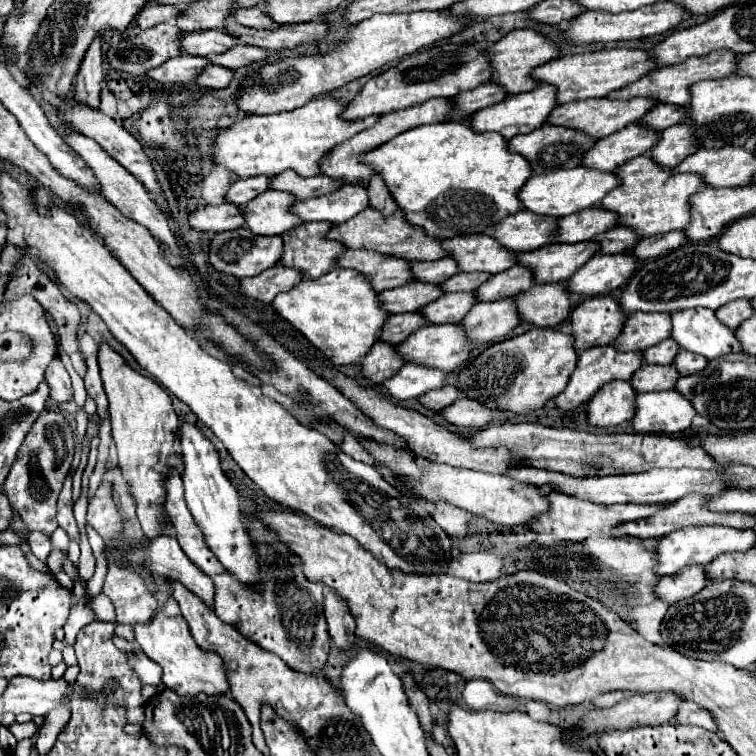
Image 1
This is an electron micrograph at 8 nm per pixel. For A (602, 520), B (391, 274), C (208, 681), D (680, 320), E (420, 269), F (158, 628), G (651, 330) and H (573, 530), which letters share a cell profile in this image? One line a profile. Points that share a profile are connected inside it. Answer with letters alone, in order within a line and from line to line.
A H
B
C F
D
E
G

